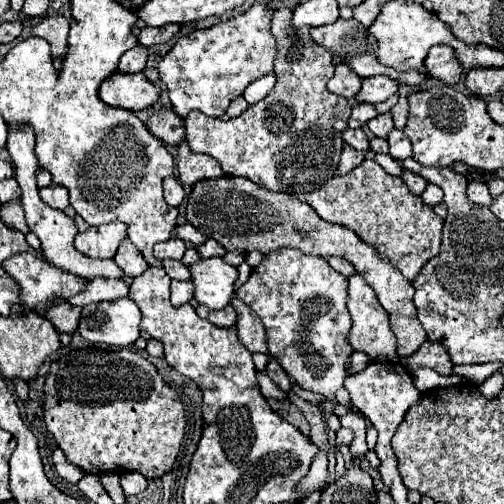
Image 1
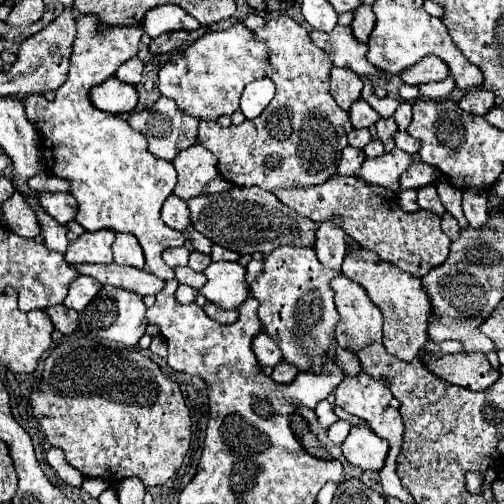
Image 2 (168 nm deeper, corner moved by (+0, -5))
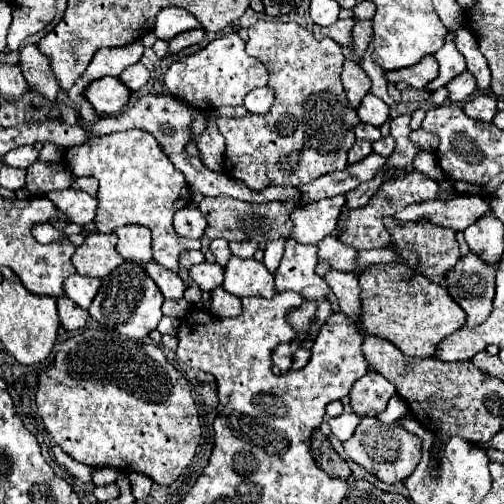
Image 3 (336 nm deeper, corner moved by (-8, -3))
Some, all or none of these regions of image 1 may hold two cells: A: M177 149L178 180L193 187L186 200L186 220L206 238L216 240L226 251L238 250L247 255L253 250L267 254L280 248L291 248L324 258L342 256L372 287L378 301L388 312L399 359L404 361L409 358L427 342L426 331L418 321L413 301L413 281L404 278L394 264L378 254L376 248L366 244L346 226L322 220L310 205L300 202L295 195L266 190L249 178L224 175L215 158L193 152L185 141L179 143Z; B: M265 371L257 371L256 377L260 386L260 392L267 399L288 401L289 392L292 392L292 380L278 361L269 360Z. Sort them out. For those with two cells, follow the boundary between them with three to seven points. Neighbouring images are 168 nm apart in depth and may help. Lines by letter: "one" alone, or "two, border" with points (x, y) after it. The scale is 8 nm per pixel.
A: two, border (223, 175), (202, 179), (193, 187)
B: two, border (265, 371), (276, 384), (288, 393)

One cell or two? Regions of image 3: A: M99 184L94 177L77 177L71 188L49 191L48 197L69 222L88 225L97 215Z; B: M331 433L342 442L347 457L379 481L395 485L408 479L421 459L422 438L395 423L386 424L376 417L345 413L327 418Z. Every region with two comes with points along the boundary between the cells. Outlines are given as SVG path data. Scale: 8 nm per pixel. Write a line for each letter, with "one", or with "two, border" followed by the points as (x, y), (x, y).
A: two, border (71, 188), (85, 190), (96, 197)
B: two, border (361, 416), (352, 434), (342, 442)

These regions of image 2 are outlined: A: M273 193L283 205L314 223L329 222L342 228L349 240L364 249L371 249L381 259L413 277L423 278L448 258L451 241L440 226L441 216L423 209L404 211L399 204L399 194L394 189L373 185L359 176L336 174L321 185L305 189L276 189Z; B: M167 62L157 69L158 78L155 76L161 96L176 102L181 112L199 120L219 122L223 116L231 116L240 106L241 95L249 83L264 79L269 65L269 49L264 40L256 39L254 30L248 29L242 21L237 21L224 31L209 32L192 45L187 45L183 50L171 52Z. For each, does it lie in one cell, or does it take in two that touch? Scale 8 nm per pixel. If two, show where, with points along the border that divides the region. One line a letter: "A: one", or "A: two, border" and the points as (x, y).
A: one
B: one

